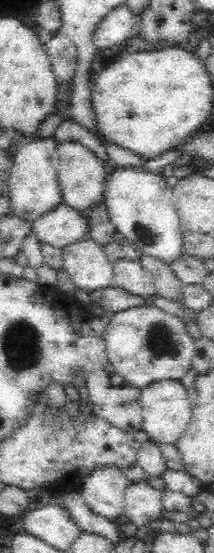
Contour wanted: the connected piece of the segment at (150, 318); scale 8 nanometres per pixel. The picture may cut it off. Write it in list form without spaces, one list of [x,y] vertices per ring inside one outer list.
[[[143,302],[111,314],[102,339],[112,370],[126,385],[140,391],[153,383],[180,382],[193,367],[195,339],[186,329],[183,317],[167,313],[154,304]]]

